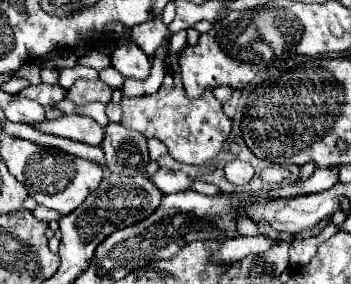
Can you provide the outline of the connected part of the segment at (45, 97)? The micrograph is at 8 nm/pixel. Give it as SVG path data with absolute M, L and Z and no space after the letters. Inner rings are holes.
M49 84L27 86L27 88L23 88L23 92L19 96L31 98L31 100L39 102L41 106L51 108L55 102L59 102L61 98L65 98L65 88L61 88L61 86L49 86Z

